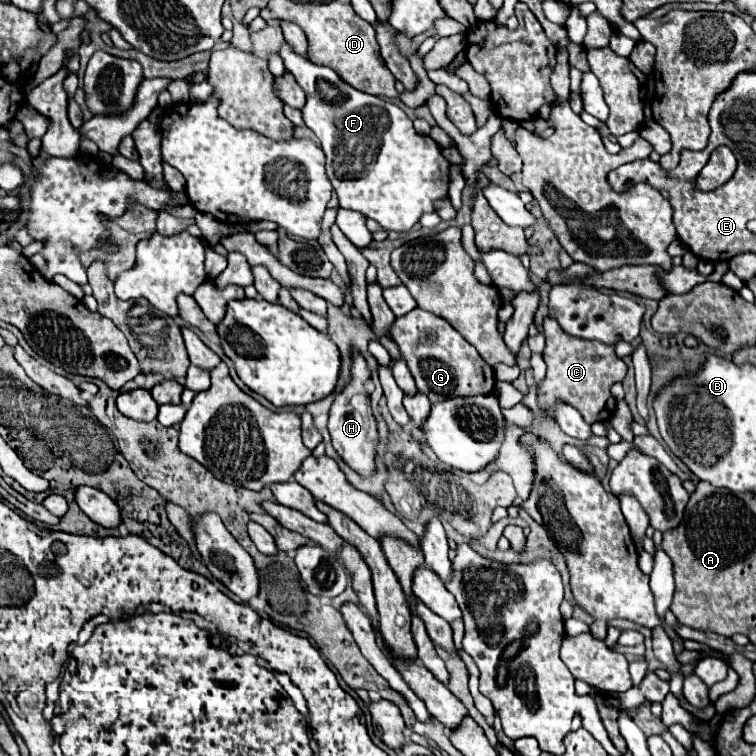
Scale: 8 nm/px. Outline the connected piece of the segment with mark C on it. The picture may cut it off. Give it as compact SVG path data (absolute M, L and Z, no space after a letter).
M545 318L543 332L547 338L547 346L543 350L543 360L547 364L545 378L537 384L537 400L539 408L543 408L551 418L555 402L567 402L575 410L581 412L583 420L587 424L609 420L615 412L615 398L611 394L611 386L615 382L621 382L627 366L625 362L615 354L613 344L603 344L597 340L583 340L583 338L571 338L563 332L559 322L553 318Z

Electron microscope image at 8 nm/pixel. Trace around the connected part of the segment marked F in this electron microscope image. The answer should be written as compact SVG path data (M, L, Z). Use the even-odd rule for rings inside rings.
M285 42L279 54L285 62L285 68L291 70L291 74L297 78L299 86L307 94L307 104L301 108L301 114L305 124L319 138L321 148L327 156L327 176L339 198L339 208L361 212L367 218L373 218L383 230L395 232L411 230L413 224L417 224L423 214L433 212L433 202L447 196L451 168L451 164L443 158L437 142L433 142L429 136L417 134L413 122L393 102L351 88L335 74L335 70L311 64L305 56L295 54L295 50L291 50L291 46L287 46ZM319 84L327 84L329 88L327 96L319 90Z

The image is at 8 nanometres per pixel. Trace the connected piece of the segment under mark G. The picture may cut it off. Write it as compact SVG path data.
M415 308L409 314L395 318L389 336L399 346L419 392L427 394L433 404L453 396L477 396L493 392L493 368L483 358L479 358L475 346L471 346L459 332L455 332L447 320Z

